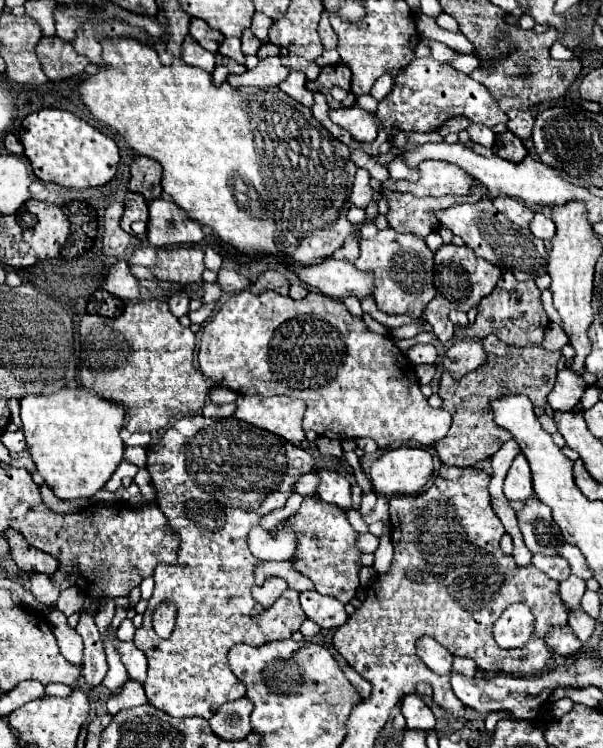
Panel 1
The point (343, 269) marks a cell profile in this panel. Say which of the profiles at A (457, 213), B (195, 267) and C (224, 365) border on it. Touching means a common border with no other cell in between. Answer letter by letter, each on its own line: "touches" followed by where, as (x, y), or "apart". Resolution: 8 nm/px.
A: apart
B: apart
C: touches (328, 296)

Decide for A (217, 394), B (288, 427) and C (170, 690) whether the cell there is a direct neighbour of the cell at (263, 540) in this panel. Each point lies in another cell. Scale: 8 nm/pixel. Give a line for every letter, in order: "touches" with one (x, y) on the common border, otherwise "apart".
A: apart
B: apart
C: touches (248, 544)

